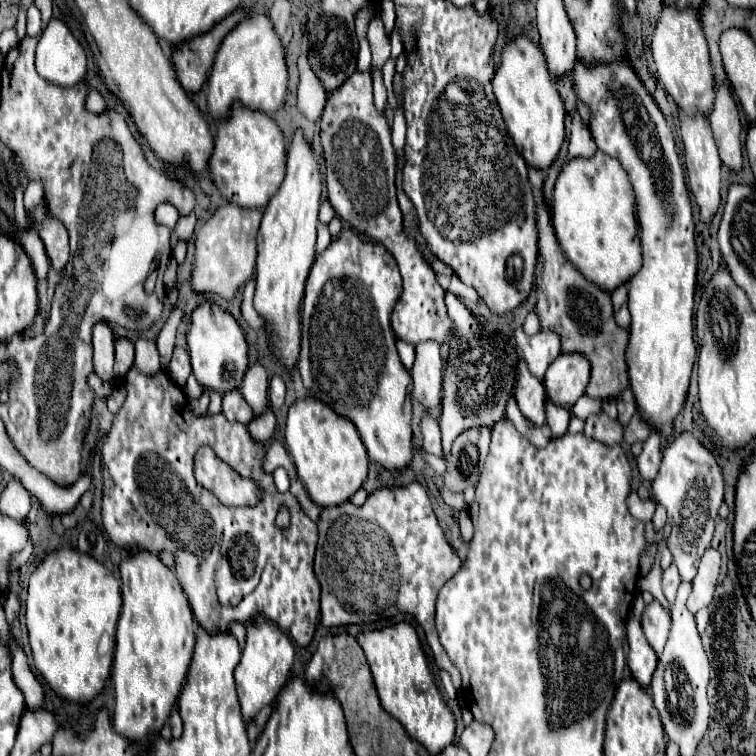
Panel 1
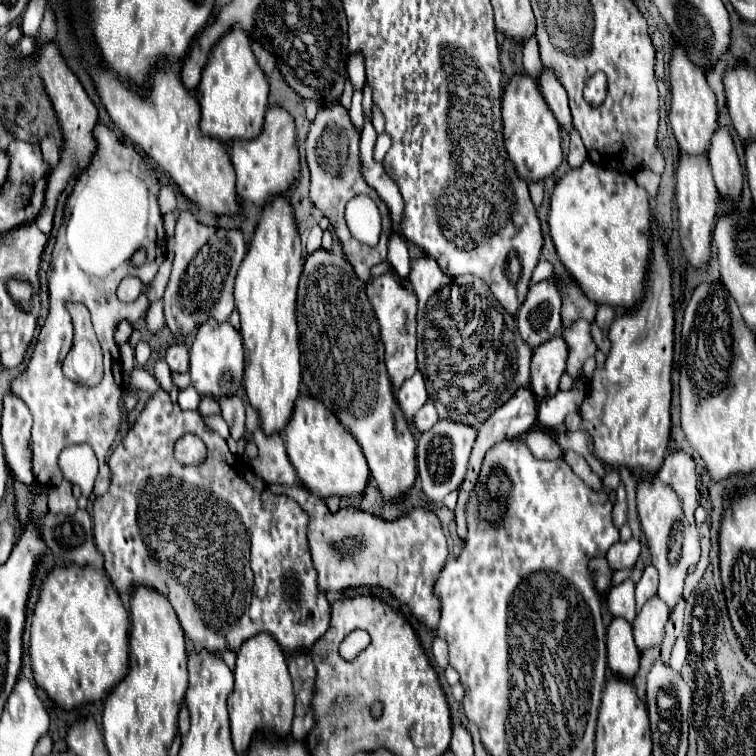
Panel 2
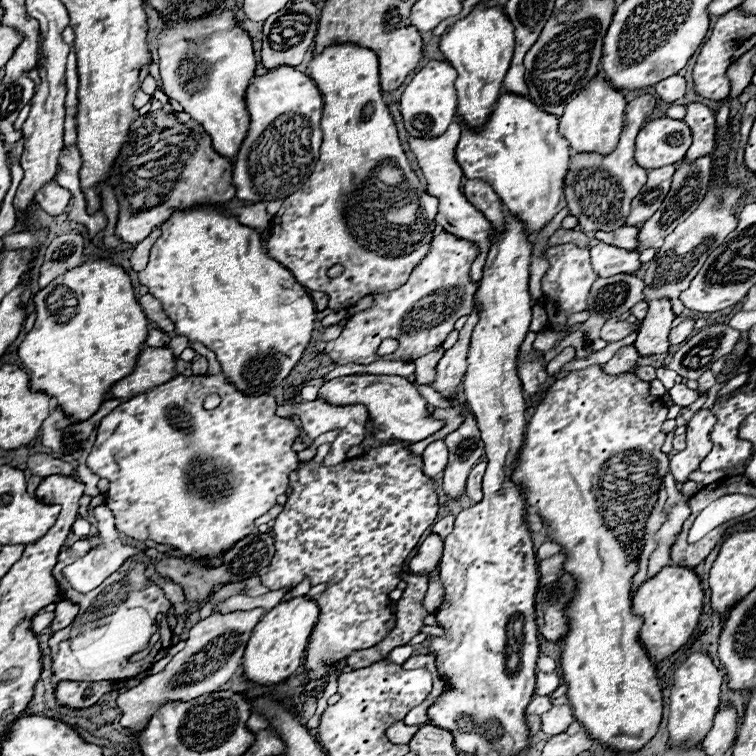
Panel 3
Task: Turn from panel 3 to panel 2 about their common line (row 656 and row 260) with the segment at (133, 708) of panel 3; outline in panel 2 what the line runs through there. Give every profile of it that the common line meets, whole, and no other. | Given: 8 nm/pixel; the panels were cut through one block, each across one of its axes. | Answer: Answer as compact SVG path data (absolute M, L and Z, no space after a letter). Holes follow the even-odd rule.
M180 212L176 230L166 238L166 248L174 252L172 272L164 290L164 318L174 336L192 336L194 330L212 316L216 322L226 322L234 310L232 286L236 272L246 254L246 244L240 230L220 230L200 224L192 212Z

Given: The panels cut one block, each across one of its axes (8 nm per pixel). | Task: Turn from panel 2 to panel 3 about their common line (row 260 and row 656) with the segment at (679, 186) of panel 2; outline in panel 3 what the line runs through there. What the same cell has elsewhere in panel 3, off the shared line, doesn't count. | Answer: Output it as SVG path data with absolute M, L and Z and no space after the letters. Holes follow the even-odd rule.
M694 652L674 672L674 686L670 694L668 732L672 746L698 746L714 724L714 714L720 704L722 672L712 664L706 654Z

